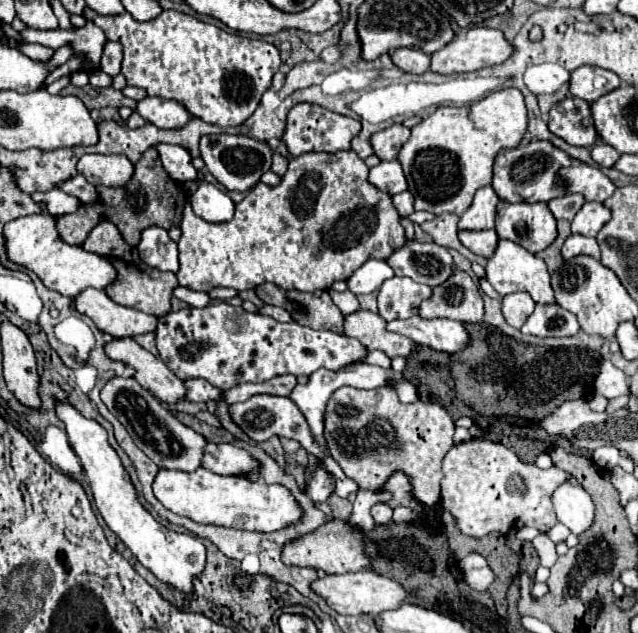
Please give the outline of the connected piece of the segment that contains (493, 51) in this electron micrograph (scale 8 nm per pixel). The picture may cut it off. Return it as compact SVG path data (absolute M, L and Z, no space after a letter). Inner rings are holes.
M468 28L460 36L456 36L448 46L434 52L430 56L430 72L434 74L462 74L462 72L476 72L484 66L502 64L514 52L512 44L494 28Z

